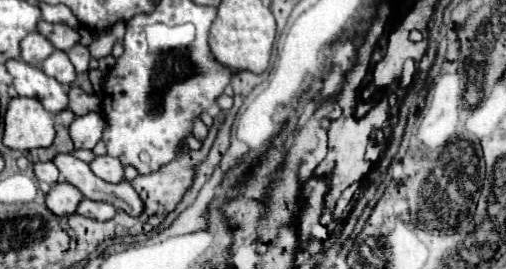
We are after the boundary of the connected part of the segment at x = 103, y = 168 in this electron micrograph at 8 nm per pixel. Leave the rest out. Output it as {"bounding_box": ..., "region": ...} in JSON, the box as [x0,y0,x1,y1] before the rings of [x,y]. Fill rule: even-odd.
{"bounding_box":[90,156,124,182],"region":[[[96,156],[94,158],[94,162],[90,164],[90,168],[92,168],[92,172],[98,176],[98,178],[102,178],[102,180],[106,180],[106,182],[122,182],[124,180],[124,168],[122,168],[122,164],[116,160],[116,158],[112,158],[112,156]]]}

